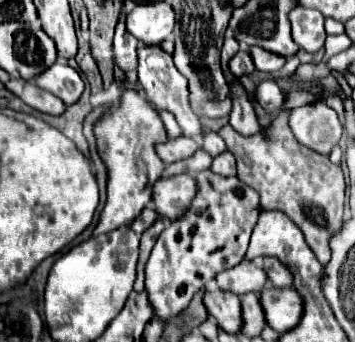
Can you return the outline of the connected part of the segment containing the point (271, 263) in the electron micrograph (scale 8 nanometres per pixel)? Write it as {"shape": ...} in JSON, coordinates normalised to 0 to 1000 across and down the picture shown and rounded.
{"shape":[[[749,751],[738,781],[755,798],[755,816],[761,816],[761,827],[772,839],[823,839],[828,804],[823,804],[823,792],[794,763],[783,763],[772,751]]]}

